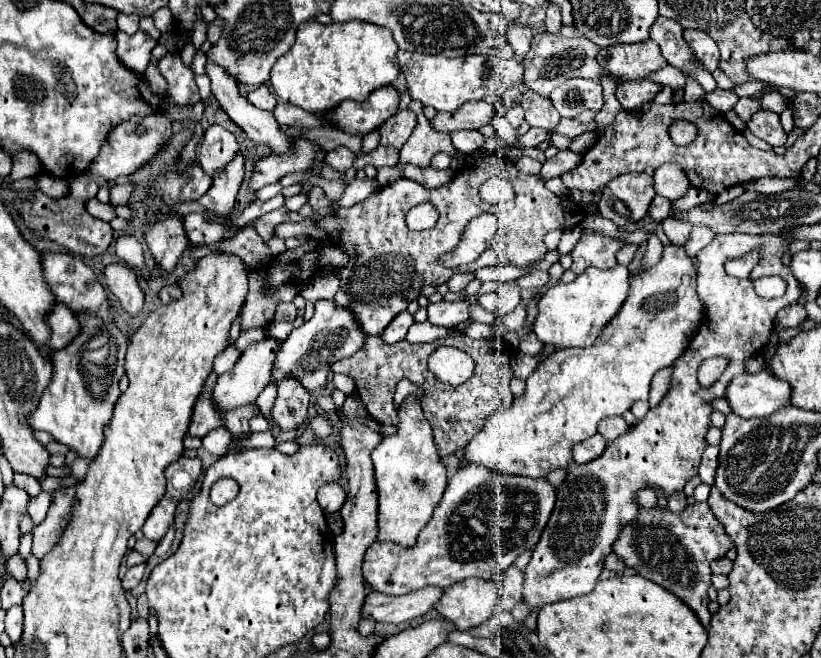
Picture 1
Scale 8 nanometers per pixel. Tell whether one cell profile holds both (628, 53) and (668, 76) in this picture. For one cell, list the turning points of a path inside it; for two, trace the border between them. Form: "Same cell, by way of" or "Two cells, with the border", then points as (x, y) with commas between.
Two cells, with the border (646, 79), (647, 75), (651, 75), (652, 72), (658, 71), (660, 68), (664, 68), (664, 66), (668, 65)

